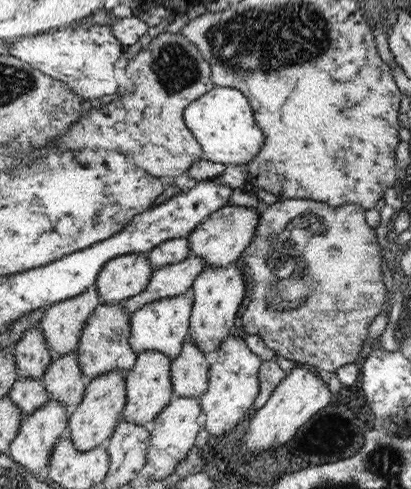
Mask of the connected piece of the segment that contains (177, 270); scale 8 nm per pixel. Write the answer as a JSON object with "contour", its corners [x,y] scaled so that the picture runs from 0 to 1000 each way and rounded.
{"contour":[[[460,517],[460,524],[440,536],[377,550],[355,595],[304,613],[297,622],[319,644],[345,626],[384,611],[448,601],[467,589],[477,569],[501,548],[496,534],[491,526]]]}

